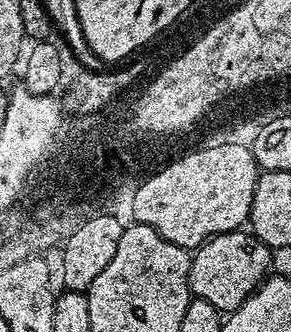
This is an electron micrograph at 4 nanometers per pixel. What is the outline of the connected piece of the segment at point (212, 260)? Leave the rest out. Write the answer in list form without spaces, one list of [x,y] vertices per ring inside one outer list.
[[[246,228],[208,238],[193,251],[190,259],[191,295],[200,300],[208,300],[208,304],[212,304],[220,312],[235,310],[271,273],[270,254],[271,247],[265,246]]]

